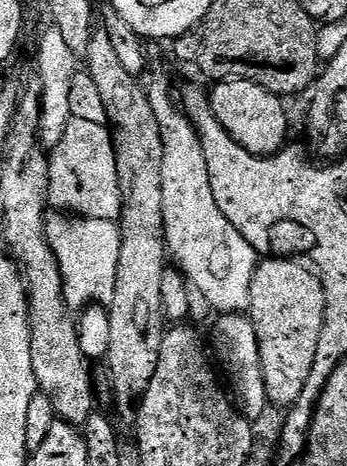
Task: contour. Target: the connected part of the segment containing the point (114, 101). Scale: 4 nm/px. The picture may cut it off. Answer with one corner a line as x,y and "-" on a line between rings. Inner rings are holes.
95,29
84,55
84,70
85,73
92,76
96,88
104,100
104,112
116,152
116,176
120,180
122,243
120,244
119,263
116,264
116,288
112,288
112,300
108,304
110,311
108,316
109,343
104,365
110,369
110,386
114,389
114,402
118,405
118,414
126,421
126,424
130,424
136,417
136,407
139,405
142,395
152,384
152,376
156,376
164,333
164,315
160,300
160,276
168,269
164,192
162,191
164,140
161,138
160,121
157,120
157,114
152,112
149,104
147,87
143,83
138,83
139,79
120,65
120,59
112,49
112,42
108,40
106,30

